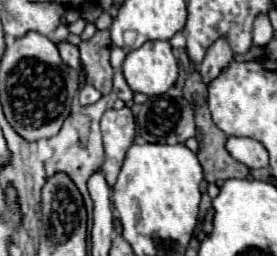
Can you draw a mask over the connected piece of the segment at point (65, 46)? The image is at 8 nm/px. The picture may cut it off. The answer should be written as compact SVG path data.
M63 40L57 44L57 48L59 48L59 54L67 66L79 68L79 48L75 44L69 44L67 40Z

